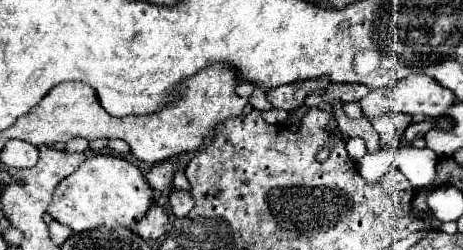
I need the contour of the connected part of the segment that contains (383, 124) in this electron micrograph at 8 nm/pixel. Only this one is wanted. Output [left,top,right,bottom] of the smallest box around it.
[371,115,411,147]

